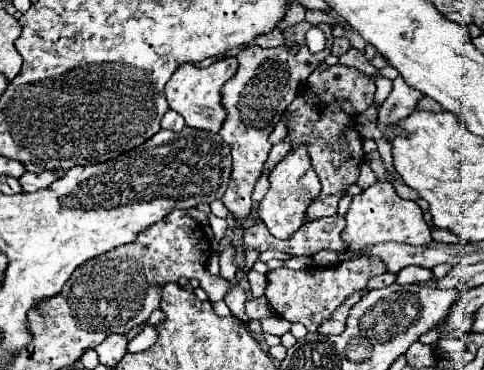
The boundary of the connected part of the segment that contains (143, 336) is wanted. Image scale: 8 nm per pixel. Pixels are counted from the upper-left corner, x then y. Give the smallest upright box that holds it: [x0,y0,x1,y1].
[127,325,157,353]

